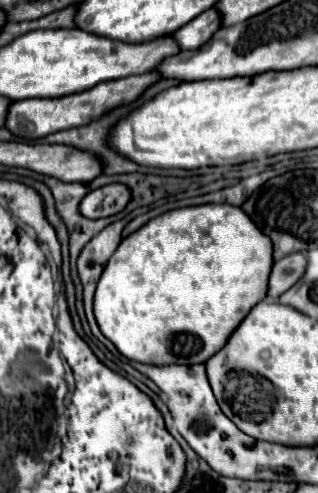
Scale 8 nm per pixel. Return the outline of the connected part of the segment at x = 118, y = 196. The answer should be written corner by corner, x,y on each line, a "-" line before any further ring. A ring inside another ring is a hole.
107,184
85,196
81,202
81,214
89,218
105,218
119,214
131,200
131,190
125,184

